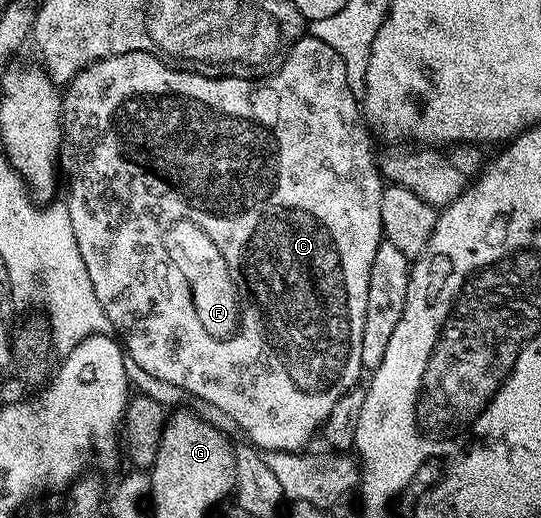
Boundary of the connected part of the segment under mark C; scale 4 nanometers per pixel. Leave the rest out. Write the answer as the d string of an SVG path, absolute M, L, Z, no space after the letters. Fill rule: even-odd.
M311 34L301 36L300 40L288 51L288 55L284 57L282 63L273 71L272 75L263 77L259 82L244 80L241 76L203 76L197 72L183 71L165 62L159 56L152 56L149 52L127 52L126 54L118 54L105 60L98 60L94 64L89 64L83 72L78 73L63 89L62 143L59 163L62 165L63 175L64 172L68 175L68 197L66 197L66 203L70 210L70 226L74 226L74 238L88 240L90 238L92 220L100 220L102 200L114 198L116 194L120 196L120 216L116 216L116 232L94 232L94 248L78 248L78 251L82 254L82 262L86 262L86 274L90 274L90 282L94 286L94 294L98 294L98 302L102 302L102 310L106 310L106 318L111 322L113 329L117 333L120 331L121 337L119 336L119 339L122 341L122 347L127 359L142 370L146 370L146 374L155 374L162 382L170 382L170 386L183 388L189 397L197 396L198 399L205 400L210 407L217 408L222 415L229 416L249 436L245 437L255 447L263 451L303 453L309 447L307 444L311 442L312 435L316 431L317 435L325 427L328 415L334 410L338 398L342 398L351 388L357 387L361 383L360 375L365 371L362 366L362 322L366 322L366 290L370 290L370 266L374 266L374 254L378 254L378 246L380 241L384 239L384 231L382 230L382 194L386 184L380 175L377 153L375 151L372 153L371 134L373 135L362 115L358 97L350 90L350 86L346 82L346 66L342 62L342 58L338 58L338 53L331 46L326 46L326 42L314 38ZM178 224L192 224L196 230L200 230L210 240L210 244L214 248L220 248L218 254L220 254L220 258L224 262L228 278L238 280L238 286L240 286L240 300L244 300L240 336L236 340L232 340L232 342L218 344L218 348L196 348L196 336L202 336L204 332L198 332L198 328L194 332L188 332L188 328L182 328L182 316L172 316L172 298L166 298L170 294L180 292L180 280L162 280L162 270L164 270L164 258L162 256L170 256L168 238L170 238L170 232Z

